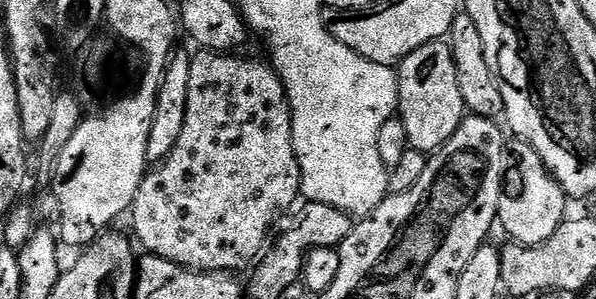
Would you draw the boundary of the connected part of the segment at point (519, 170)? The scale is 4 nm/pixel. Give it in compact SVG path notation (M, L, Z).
M518 140L509 147L506 180L502 184L502 199L498 222L519 246L539 246L546 242L567 217L568 199L560 185L544 164L544 160L528 143Z

